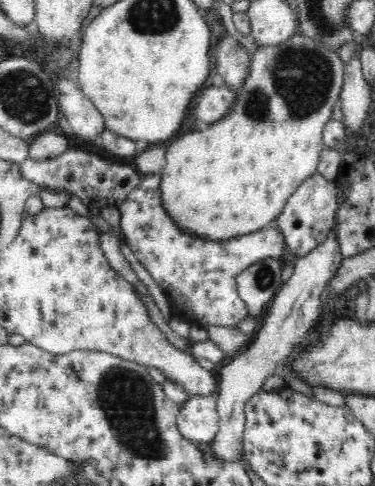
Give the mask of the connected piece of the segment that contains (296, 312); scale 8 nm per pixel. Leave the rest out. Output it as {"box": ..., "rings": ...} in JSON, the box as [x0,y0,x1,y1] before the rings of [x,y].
{"box":[210,224,342,463],"rings":[[[334,224],[324,242],[313,248],[304,258],[297,258],[292,277],[271,301],[266,322],[262,328],[257,328],[246,349],[238,352],[235,358],[217,369],[220,378],[219,393],[216,396],[219,429],[210,446],[216,462],[240,463],[240,454],[243,452],[245,403],[254,394],[263,391],[264,380],[272,376],[278,364],[288,358],[293,346],[305,341],[304,338],[307,338],[312,326],[319,321],[318,309],[322,305],[320,295],[340,269],[342,259]]]}

